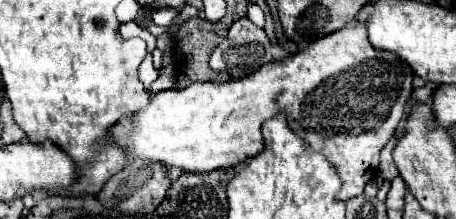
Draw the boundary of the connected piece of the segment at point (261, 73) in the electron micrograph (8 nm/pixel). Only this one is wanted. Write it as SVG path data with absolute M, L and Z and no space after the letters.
M352 24L312 42L310 48L294 56L262 66L246 78L224 84L192 82L184 90L158 92L152 96L148 108L136 114L134 122L122 120L114 126L112 136L126 144L130 158L146 158L166 166L178 166L184 172L210 172L216 168L236 166L258 154L264 146L262 124L276 114L284 114L290 130L302 136L338 170L342 188L336 198L348 200L360 196L364 192L364 180L368 184L378 174L380 150L394 136L400 120L404 118L404 108L412 96L412 80L414 72L410 72L410 66L402 62L402 58L374 48L368 40L366 26Z

